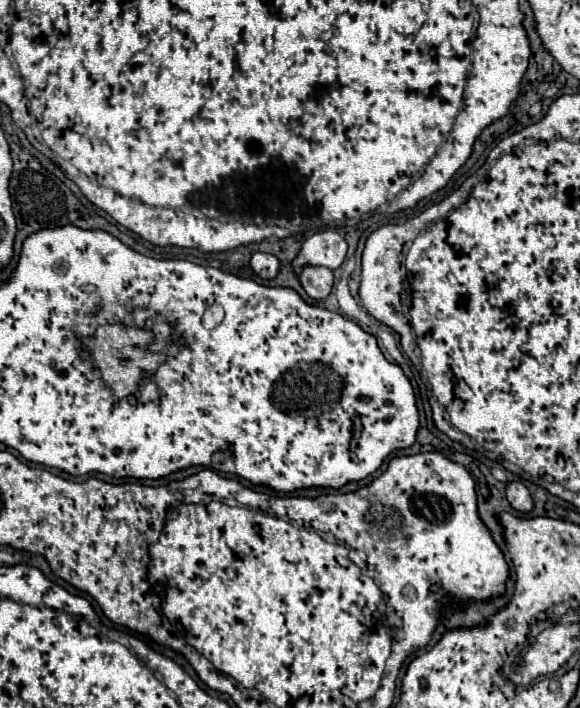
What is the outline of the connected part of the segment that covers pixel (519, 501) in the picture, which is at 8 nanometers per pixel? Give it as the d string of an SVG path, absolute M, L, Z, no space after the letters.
M511 481L507 485L507 501L511 503L511 507L519 513L529 513L533 507L529 489L521 483L521 481Z

